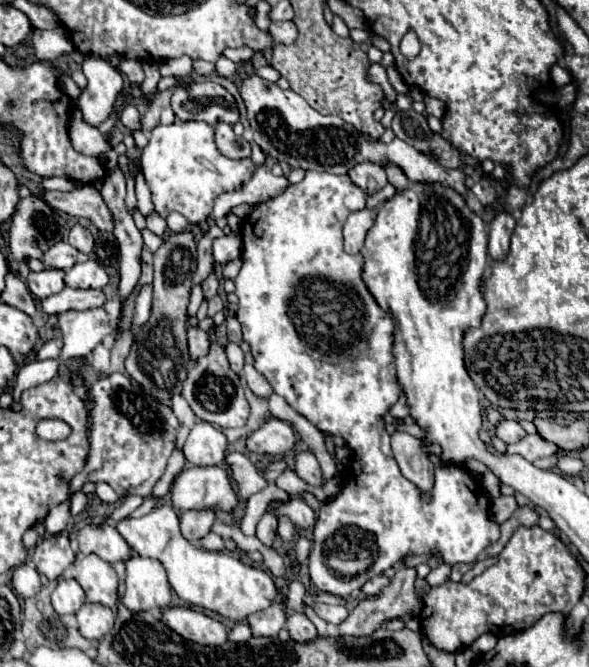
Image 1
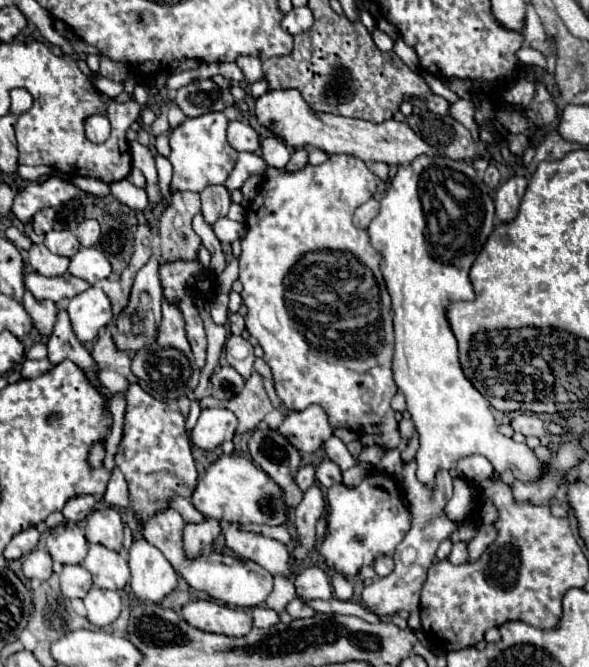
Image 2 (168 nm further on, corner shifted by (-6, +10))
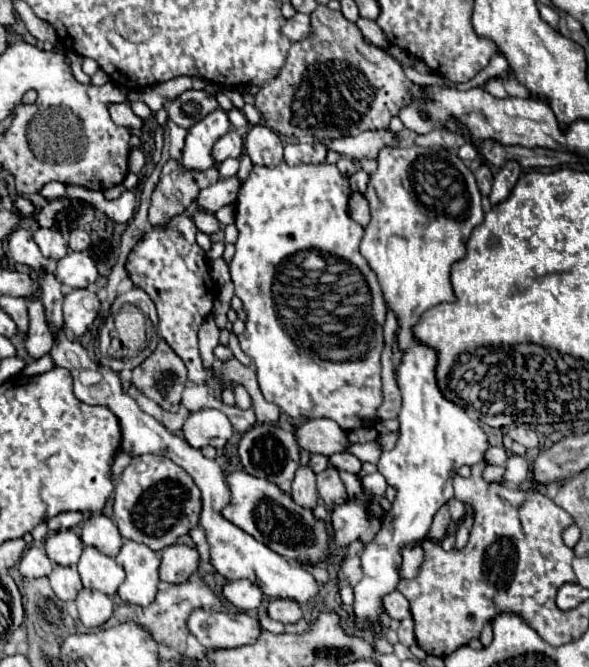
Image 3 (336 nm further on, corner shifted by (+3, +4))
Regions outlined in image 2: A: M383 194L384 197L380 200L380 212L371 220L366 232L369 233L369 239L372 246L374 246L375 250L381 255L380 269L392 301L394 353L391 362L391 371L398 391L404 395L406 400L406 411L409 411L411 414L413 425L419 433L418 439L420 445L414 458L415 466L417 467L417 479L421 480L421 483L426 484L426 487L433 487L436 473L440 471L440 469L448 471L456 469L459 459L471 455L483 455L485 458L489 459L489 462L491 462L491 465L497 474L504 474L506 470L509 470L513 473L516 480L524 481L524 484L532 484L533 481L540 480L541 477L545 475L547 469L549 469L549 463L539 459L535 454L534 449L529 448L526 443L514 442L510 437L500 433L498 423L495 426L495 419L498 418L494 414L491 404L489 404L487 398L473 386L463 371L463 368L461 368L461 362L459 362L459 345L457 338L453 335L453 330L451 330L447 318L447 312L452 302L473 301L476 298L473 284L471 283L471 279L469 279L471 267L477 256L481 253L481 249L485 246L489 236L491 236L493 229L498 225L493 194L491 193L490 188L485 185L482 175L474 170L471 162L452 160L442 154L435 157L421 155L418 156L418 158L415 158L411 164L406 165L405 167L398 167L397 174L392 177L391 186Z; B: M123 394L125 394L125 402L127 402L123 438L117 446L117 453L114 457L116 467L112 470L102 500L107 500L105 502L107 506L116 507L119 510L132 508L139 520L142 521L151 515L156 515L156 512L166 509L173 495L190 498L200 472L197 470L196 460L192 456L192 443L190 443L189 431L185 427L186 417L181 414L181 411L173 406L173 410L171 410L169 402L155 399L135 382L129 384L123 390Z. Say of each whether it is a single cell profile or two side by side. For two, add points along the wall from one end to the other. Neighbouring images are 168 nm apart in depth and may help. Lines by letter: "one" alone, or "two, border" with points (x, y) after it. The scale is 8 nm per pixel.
A: one
B: two, border (116, 466), (128, 487), (131, 507)

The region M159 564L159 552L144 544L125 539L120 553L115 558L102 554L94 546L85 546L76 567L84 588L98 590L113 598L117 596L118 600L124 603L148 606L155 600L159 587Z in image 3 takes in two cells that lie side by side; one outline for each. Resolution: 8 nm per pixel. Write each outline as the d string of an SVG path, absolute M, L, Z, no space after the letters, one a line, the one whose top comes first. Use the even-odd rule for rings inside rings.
M125 539L115 561L125 572L125 580L118 588L118 600L137 606L148 606L152 603L160 583L159 552Z
M85 546L77 570L84 588L98 590L116 598L120 584L125 580L125 572L116 564L115 558L102 554L94 546Z

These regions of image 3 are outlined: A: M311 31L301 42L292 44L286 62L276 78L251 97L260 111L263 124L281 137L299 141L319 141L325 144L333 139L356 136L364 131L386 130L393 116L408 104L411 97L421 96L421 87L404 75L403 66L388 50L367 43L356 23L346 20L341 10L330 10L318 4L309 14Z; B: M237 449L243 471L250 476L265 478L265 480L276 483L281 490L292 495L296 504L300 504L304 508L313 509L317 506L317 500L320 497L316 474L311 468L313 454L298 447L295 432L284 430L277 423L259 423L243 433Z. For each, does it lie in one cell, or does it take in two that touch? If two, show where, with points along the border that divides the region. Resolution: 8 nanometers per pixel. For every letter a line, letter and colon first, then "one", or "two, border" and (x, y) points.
A: one
B: two, border (301, 449), (299, 452), (299, 463), (294, 472), (289, 492)

